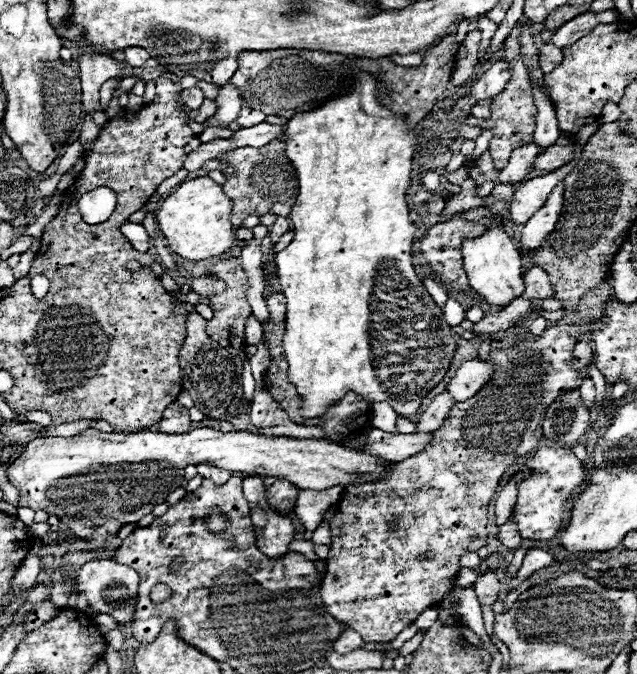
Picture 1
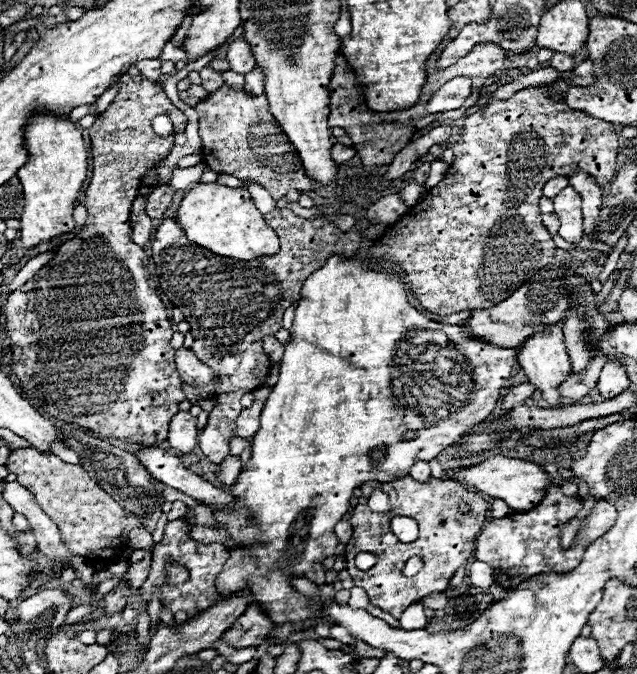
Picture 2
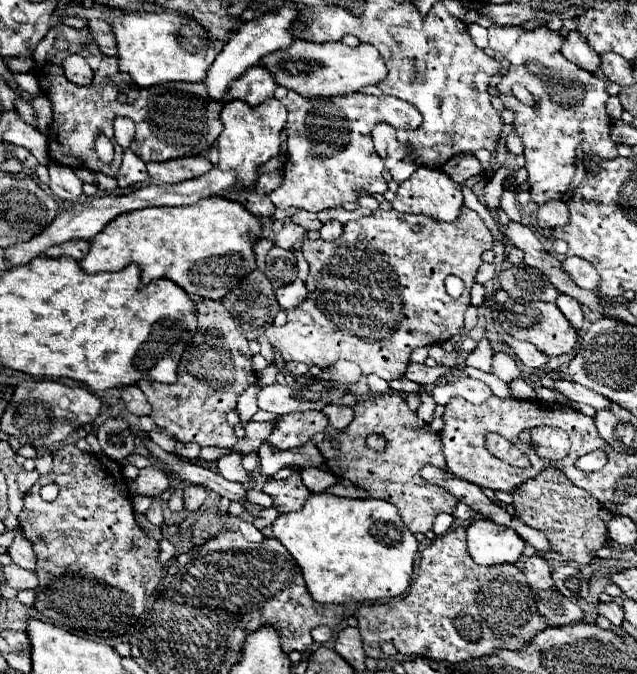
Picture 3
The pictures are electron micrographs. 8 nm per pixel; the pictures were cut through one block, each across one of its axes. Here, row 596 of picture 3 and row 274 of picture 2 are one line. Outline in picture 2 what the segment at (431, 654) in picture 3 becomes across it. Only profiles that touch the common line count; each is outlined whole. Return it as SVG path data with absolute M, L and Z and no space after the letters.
M524 88L508 100L496 100L496 102L488 104L486 110L468 116L464 120L462 128L464 128L464 134L458 136L458 142L452 148L456 158L450 164L448 172L444 174L444 180L436 188L432 188L428 194L424 194L420 198L420 202L410 208L408 214L404 214L400 220L390 224L386 228L386 232L376 240L376 244L368 248L368 262L374 264L374 266L380 266L380 268L384 268L384 266L392 268L398 276L402 276L410 284L410 290L412 290L414 298L418 300L418 304L432 314L454 314L454 312L464 312L464 310L490 308L494 304L502 302L504 298L508 298L516 288L520 288L520 284L528 282L540 268L550 264L550 260L556 252L556 244L552 240L552 234L542 224L538 202L540 202L544 184L552 176L566 176L568 178L568 176L572 176L572 172L582 170L582 172L588 172L588 176L592 176L596 180L596 184L602 186L602 188L606 188L616 176L616 156L618 156L618 148L620 148L616 126L606 122L606 120L592 118L592 116L588 116L580 110L572 110L570 106L566 106L560 100L550 100L548 96L544 96L544 92L540 88Z

